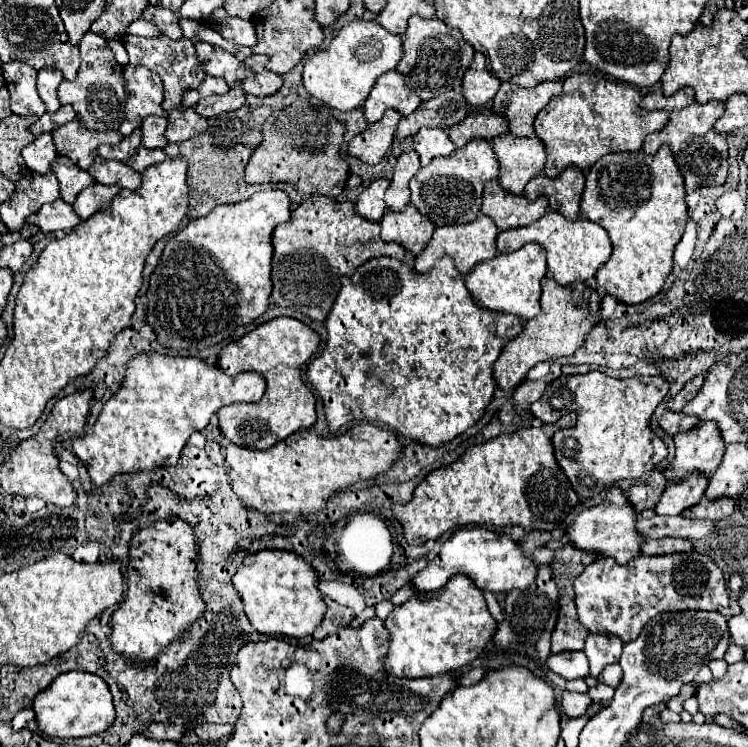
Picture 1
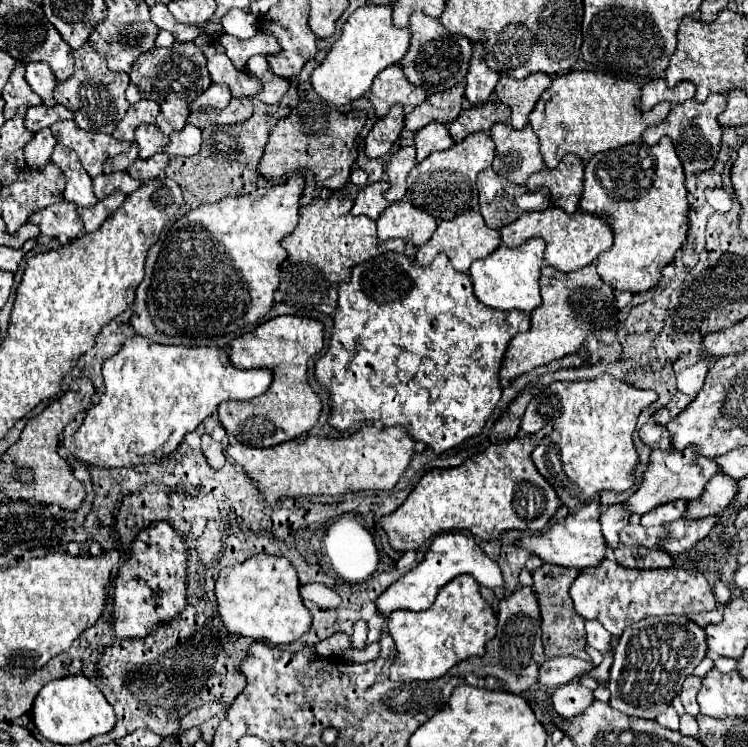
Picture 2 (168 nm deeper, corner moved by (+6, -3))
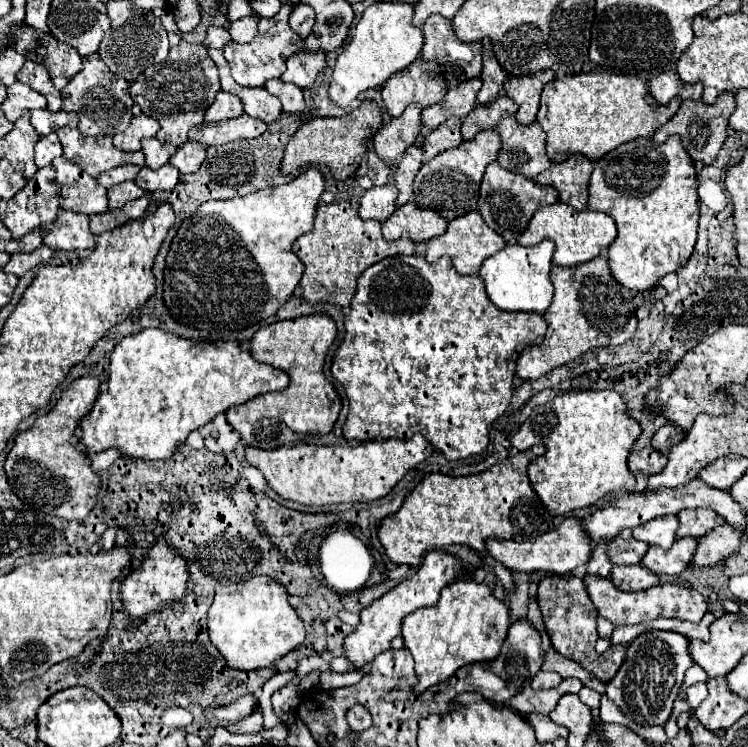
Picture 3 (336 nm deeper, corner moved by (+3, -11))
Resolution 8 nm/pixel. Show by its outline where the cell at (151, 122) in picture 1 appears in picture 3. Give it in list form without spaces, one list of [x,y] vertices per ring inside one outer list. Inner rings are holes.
[[[149,138],[149,140],[143,140],[143,154],[145,154],[145,160],[147,160],[147,166],[151,170],[157,170],[161,168],[163,164],[169,162],[171,154],[175,152],[175,146],[171,144],[163,144],[159,142],[157,138]]]

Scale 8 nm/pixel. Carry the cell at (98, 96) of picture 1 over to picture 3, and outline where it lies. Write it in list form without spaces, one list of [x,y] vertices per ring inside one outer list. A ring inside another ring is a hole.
[[[91,54],[83,58],[83,70],[77,72],[71,78],[71,82],[61,90],[61,98],[65,112],[79,114],[79,130],[85,136],[99,136],[99,134],[115,136],[117,132],[123,132],[133,118],[131,114],[133,100],[129,96],[129,82],[121,78],[113,78],[105,70],[105,62],[99,58],[99,54]],[[97,86],[103,86],[107,90],[93,90]]]

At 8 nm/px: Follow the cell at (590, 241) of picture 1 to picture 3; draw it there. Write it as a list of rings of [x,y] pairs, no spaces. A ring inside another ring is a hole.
[[[555,202],[551,206],[541,206],[525,232],[517,238],[521,246],[533,246],[539,244],[541,240],[553,240],[555,242],[555,254],[553,254],[553,264],[557,266],[577,266],[583,262],[589,262],[597,258],[599,254],[609,248],[609,244],[615,240],[615,220],[607,216],[605,212],[593,212],[593,210],[575,210],[571,206],[565,206],[563,202]]]

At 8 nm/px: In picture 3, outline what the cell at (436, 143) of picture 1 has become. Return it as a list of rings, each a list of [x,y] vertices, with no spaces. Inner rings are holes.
[[[457,116],[445,120],[439,128],[435,128],[425,138],[425,142],[423,142],[423,148],[425,148],[423,162],[429,162],[437,154],[441,154],[441,152],[445,152],[449,148],[455,148],[461,142],[463,142],[463,136],[461,136],[461,120]]]

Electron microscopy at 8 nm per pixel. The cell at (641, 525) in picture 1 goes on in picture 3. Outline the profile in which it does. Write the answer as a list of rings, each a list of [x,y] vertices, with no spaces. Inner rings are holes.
[[[617,536],[607,544],[607,558],[617,566],[635,566],[641,562],[641,556],[647,548],[649,546],[645,542],[639,542],[635,538],[623,540],[621,536]]]

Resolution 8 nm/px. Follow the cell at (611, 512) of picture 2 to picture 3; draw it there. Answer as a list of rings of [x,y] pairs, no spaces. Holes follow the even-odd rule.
[[[601,540],[597,546],[595,546],[595,550],[593,550],[593,554],[591,554],[591,558],[589,558],[589,562],[587,562],[587,572],[585,574],[593,574],[593,576],[601,576],[601,578],[607,578],[609,576],[609,572],[611,572],[611,562],[607,562],[609,558],[605,556],[605,542],[607,540]]]

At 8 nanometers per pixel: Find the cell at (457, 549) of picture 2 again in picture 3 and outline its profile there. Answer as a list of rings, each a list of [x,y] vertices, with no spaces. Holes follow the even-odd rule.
[[[429,552],[425,556],[423,564],[417,568],[417,572],[411,578],[399,582],[395,588],[391,588],[379,600],[375,600],[367,608],[363,608],[359,624],[343,640],[343,656],[351,662],[353,670],[363,670],[367,664],[373,662],[375,656],[379,656],[381,652],[389,650],[391,640],[395,636],[399,636],[399,632],[401,632],[401,620],[409,612],[415,612],[417,608],[433,606],[439,600],[439,594],[441,594],[443,586],[447,586],[453,580],[463,578],[463,576],[465,576],[465,568],[453,556],[443,554],[443,552]]]

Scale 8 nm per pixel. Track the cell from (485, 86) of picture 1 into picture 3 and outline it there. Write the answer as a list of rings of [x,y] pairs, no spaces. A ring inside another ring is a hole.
[[[483,40],[481,44],[483,44],[483,74],[481,74],[483,88],[479,90],[477,100],[479,104],[489,104],[491,100],[497,98],[507,72],[501,68],[497,58],[493,56],[493,46],[489,44],[489,40]]]

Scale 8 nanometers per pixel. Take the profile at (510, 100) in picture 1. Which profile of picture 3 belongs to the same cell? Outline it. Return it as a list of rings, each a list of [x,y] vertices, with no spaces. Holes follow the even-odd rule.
[[[541,70],[541,72],[529,74],[529,76],[509,76],[505,80],[503,90],[509,98],[513,98],[519,104],[515,118],[521,124],[531,124],[535,120],[535,114],[539,110],[541,90],[553,78],[555,78],[553,70]]]

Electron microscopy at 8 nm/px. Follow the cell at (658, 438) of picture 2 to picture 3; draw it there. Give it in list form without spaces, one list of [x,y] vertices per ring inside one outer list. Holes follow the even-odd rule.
[[[647,446],[639,452],[631,452],[631,456],[629,456],[629,470],[633,474],[637,474],[637,472],[657,474],[665,468],[665,464],[667,464],[667,456],[653,450],[651,446]]]

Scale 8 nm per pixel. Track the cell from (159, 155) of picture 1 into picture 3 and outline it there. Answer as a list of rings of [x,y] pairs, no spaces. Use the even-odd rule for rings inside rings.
[[[165,164],[157,170],[151,168],[141,168],[139,176],[135,180],[137,186],[141,186],[145,192],[155,192],[155,190],[173,190],[179,182],[179,170],[173,168],[171,164]]]

